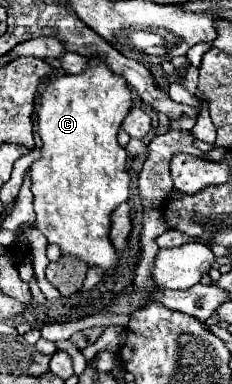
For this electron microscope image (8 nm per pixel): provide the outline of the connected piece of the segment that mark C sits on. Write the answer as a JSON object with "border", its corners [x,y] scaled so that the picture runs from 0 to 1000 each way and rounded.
{"border":[[[375,151],[375,172],[349,193],[263,193],[220,208],[168,255],[159,344],[185,370],[177,411],[134,427],[134,500],[159,573],[142,589],[194,609],[211,635],[246,635],[263,661],[332,667],[384,693],[470,703],[504,688],[504,656],[470,630],[470,568],[478,552],[556,516],[556,453],[539,448],[539,385],[513,380],[504,349],[530,307],[573,276],[573,240],[547,208],[487,188],[453,156]]]}

